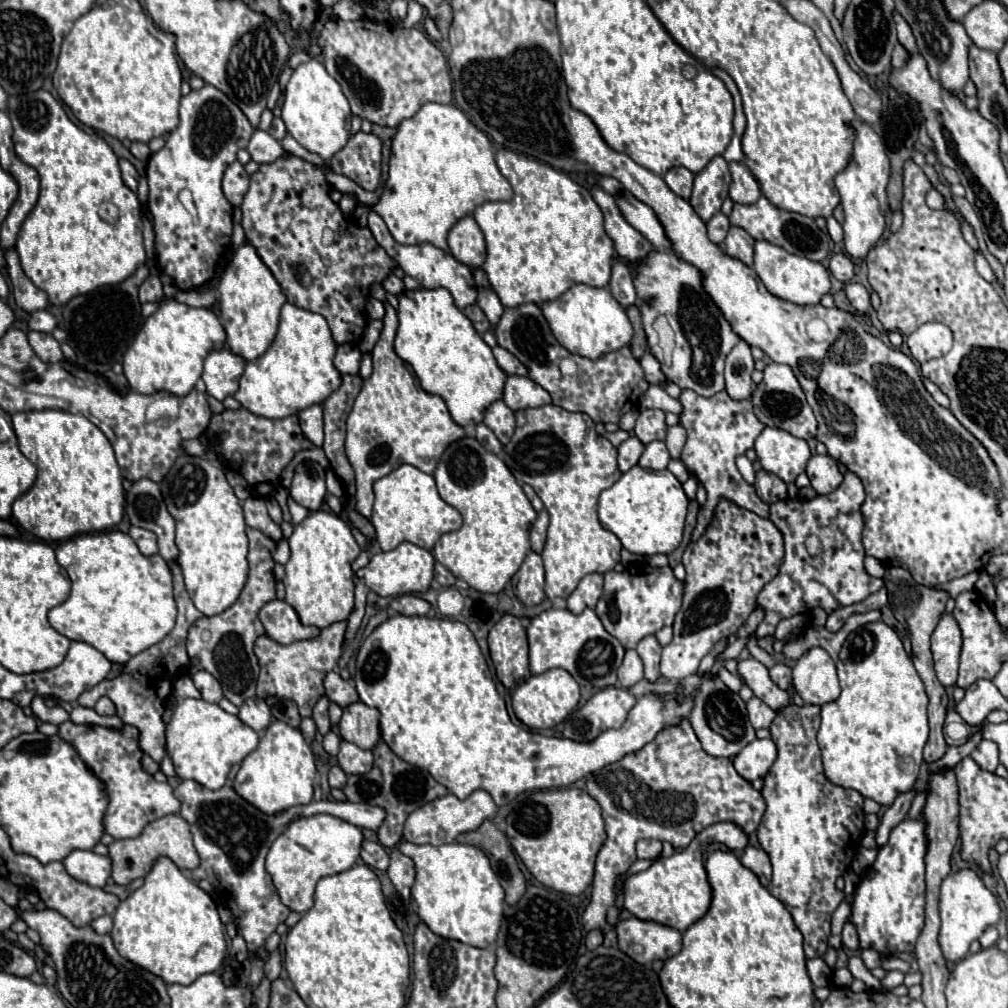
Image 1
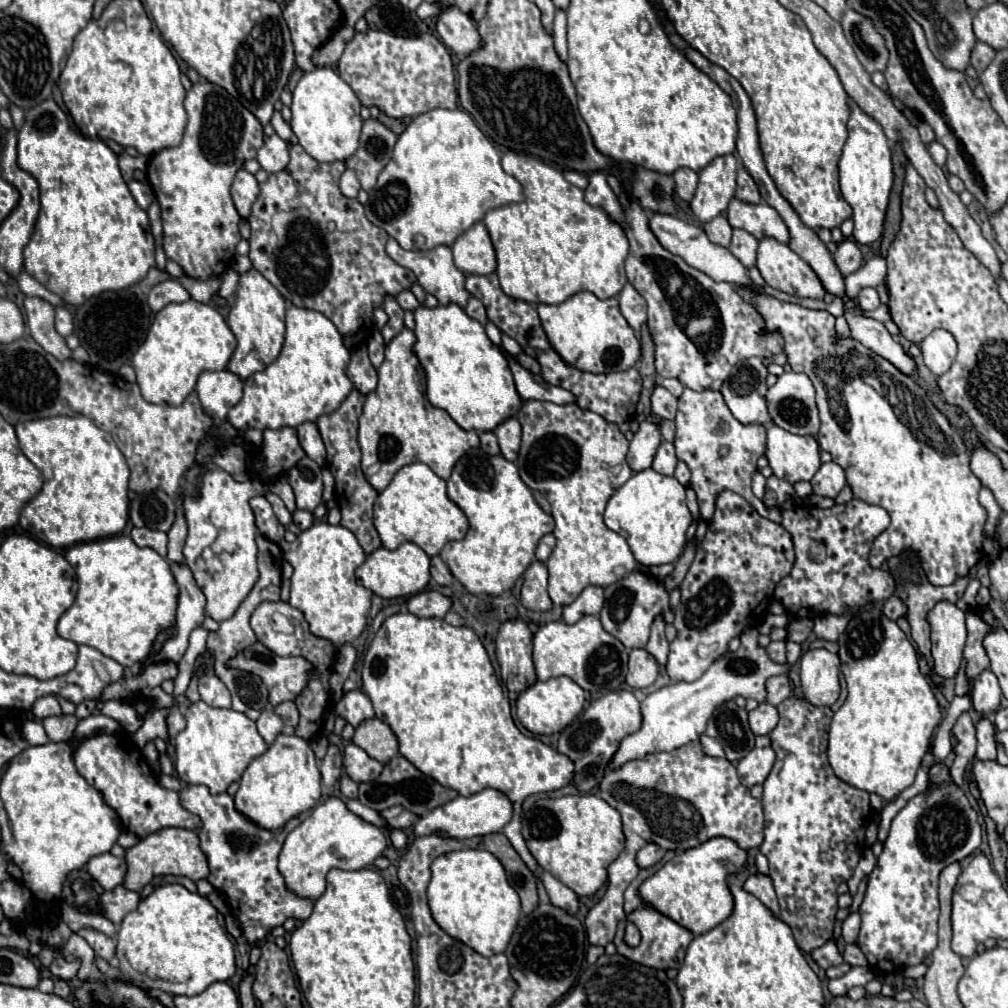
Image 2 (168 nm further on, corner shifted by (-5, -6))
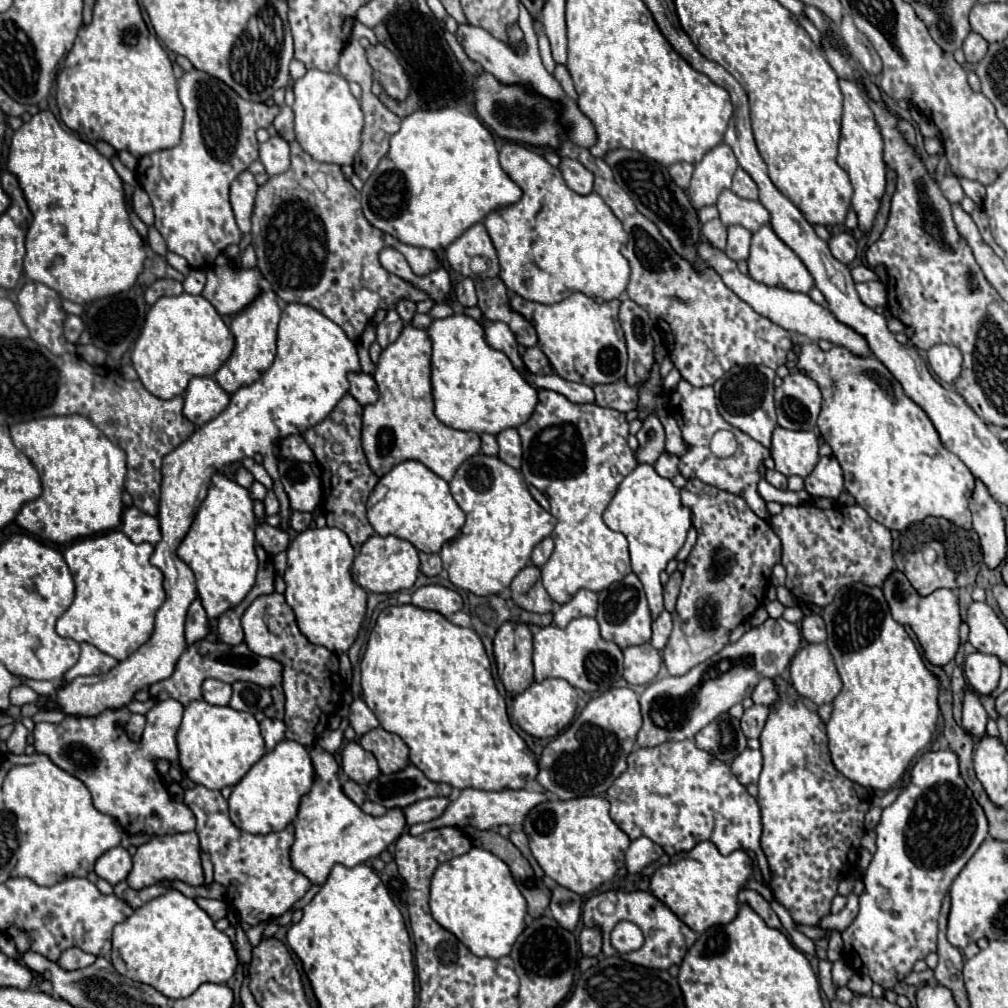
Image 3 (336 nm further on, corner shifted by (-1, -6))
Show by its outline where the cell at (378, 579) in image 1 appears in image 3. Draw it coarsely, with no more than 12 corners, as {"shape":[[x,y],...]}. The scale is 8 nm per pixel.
{"shape":[[370,535],[352,565],[372,593],[410,589],[420,559],[394,535]]}

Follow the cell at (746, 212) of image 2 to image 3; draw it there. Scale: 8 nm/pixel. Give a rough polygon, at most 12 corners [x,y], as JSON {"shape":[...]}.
{"shape":[[730,189],[716,207],[724,225],[752,233],[770,221],[760,201],[742,199]]}

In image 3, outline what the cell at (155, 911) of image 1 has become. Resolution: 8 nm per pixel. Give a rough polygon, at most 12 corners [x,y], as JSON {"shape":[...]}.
{"shape":[[172,889],[114,927],[112,965],[170,999],[226,983],[232,941]]}

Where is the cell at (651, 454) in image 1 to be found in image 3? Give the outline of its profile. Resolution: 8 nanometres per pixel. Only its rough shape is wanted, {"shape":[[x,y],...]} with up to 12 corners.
{"shape":[[662,453],[654,469],[666,479],[678,475],[678,457]]}

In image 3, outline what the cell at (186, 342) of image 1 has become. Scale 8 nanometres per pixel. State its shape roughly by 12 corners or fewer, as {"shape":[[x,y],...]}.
{"shape":[[202,295],[160,297],[132,351],[160,399],[212,377],[234,335]]}

